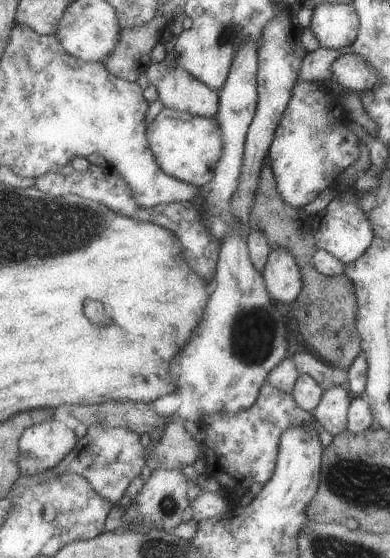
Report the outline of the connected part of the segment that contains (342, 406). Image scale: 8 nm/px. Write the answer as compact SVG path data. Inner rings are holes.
M345 384L324 390L322 402L313 411L320 427L334 437L345 432L346 414L352 397Z

